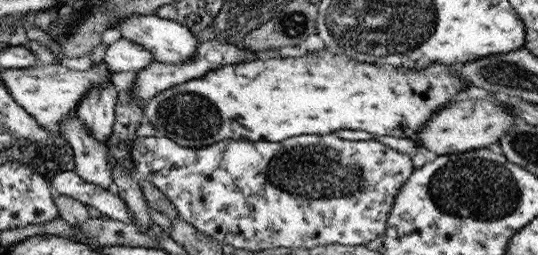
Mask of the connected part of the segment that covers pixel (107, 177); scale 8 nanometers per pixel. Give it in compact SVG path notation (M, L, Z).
M76 111L60 121L58 128L62 137L74 150L75 173L84 181L108 189L113 181L113 171L108 164L107 144L101 144L78 119Z

